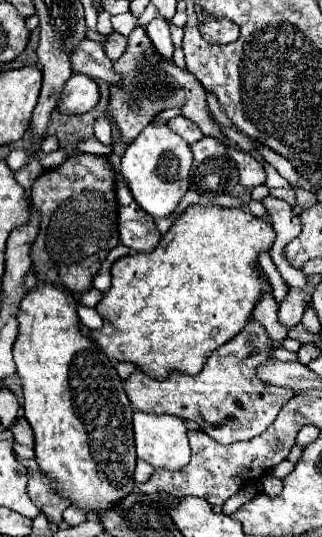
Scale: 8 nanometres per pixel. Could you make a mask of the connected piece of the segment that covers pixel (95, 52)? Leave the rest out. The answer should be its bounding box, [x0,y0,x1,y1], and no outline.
[73,40,121,86]

